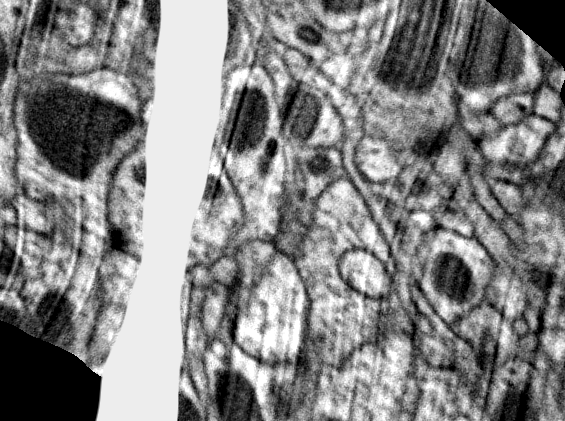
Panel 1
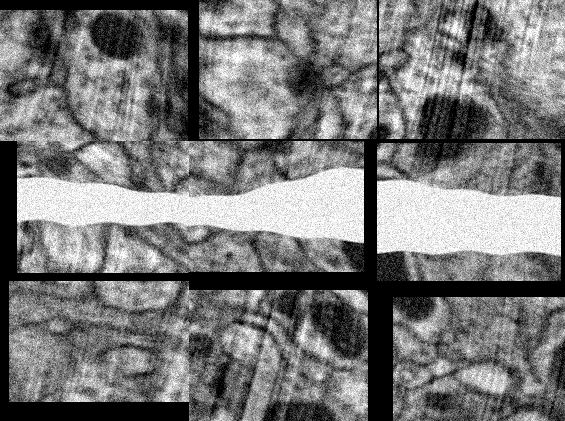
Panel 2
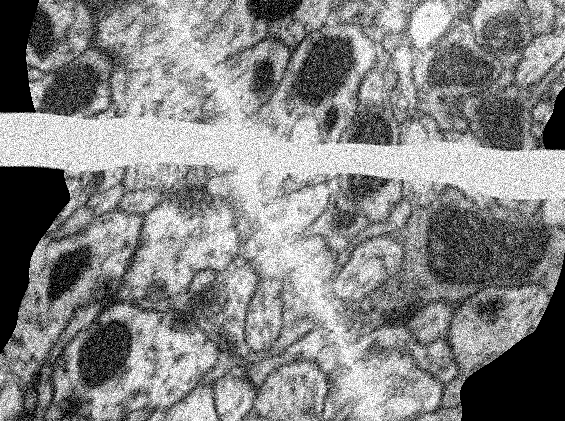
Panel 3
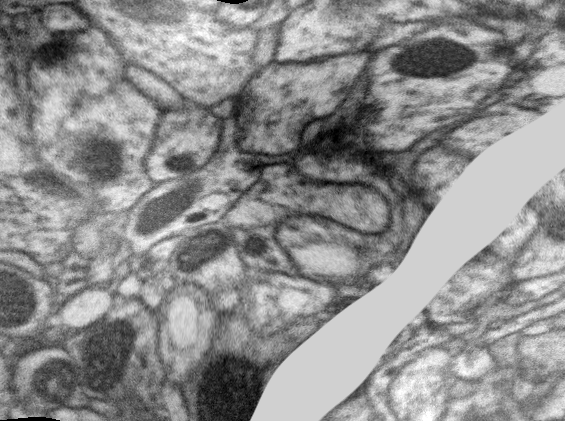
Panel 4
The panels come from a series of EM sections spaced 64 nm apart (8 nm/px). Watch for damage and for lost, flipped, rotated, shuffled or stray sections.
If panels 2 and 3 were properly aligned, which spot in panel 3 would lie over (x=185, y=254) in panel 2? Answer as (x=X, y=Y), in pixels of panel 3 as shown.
(x=279, y=349)

